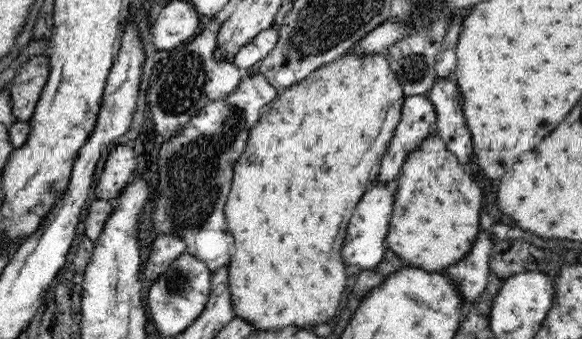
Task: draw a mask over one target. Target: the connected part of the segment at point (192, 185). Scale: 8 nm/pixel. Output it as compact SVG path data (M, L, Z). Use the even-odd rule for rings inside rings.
M262 73L244 74L231 95L207 101L203 109L189 119L175 137L167 138L161 145L157 171L159 178L155 183L153 197L154 229L157 235L169 234L183 238L187 244L187 252L199 258L210 270L211 275L220 266L228 265L233 252L234 241L228 231L224 207L231 189L234 165L247 145L249 128L257 123L263 107L278 97L279 93L280 91L275 89Z

